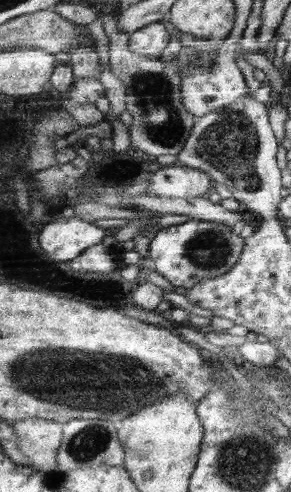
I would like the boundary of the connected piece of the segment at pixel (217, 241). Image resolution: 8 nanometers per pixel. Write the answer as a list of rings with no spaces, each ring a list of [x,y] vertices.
[[[189,219],[183,224],[159,228],[151,237],[148,255],[158,274],[166,278],[173,287],[182,287],[189,291],[205,279],[226,275],[239,262],[243,248],[245,238],[237,235],[231,225]]]

